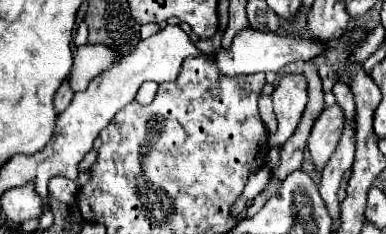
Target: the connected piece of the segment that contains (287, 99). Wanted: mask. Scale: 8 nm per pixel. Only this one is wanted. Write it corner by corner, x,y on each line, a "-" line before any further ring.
301,73
285,75
277,83
271,97
273,97
273,105
275,105
275,115
279,121
277,133
271,135
271,141
285,143
293,135
293,131
301,119
301,113
305,109
305,103
307,103
305,77

